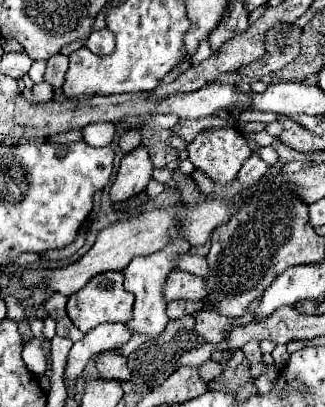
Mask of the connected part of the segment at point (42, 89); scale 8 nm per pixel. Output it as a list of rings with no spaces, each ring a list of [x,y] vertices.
[[[40,82],[32,88],[32,94],[34,94],[34,102],[48,102],[52,100],[52,86],[46,82]]]

